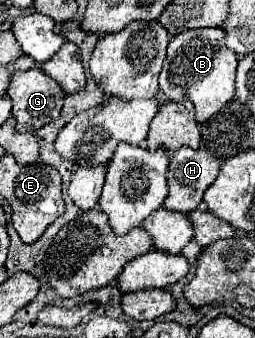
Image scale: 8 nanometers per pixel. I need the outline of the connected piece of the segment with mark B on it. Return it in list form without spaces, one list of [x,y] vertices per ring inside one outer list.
[[[202,27],[196,31],[182,31],[168,43],[168,55],[160,71],[160,89],[170,101],[190,99],[198,123],[210,119],[234,97],[238,55],[226,47],[224,39],[226,33],[222,27]]]

